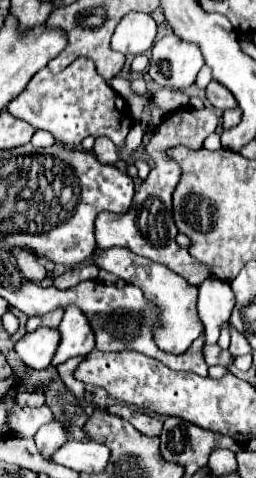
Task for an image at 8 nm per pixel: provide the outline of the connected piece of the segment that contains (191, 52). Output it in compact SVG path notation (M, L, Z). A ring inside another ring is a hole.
M168 34L154 42L148 74L160 86L186 88L194 84L202 66L204 58L198 44L186 42L176 34Z

